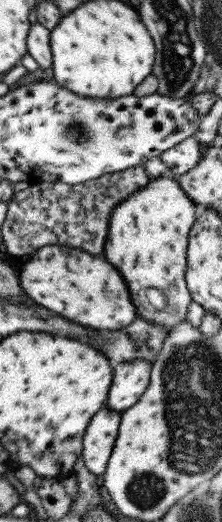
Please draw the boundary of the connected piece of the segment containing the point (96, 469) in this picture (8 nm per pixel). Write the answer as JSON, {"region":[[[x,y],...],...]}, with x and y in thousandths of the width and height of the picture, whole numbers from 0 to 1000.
{"region":[[[450,784],[396,807],[369,839],[360,875],[383,897],[428,912],[459,910],[523,841],[541,808],[541,789]]]}

